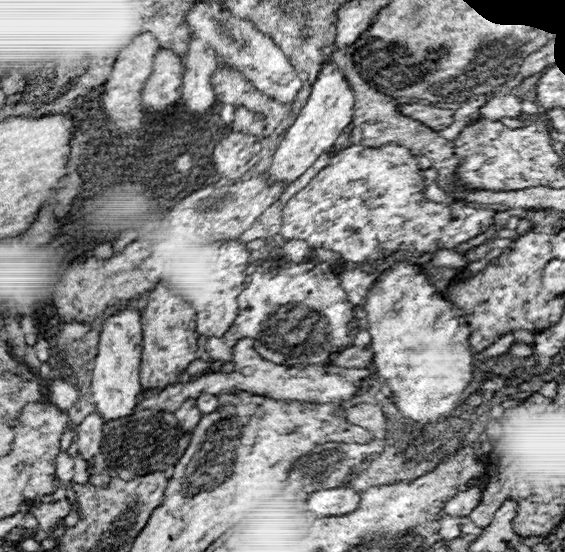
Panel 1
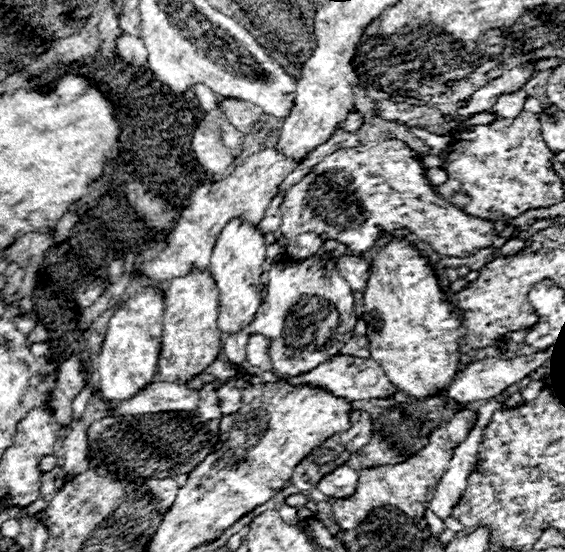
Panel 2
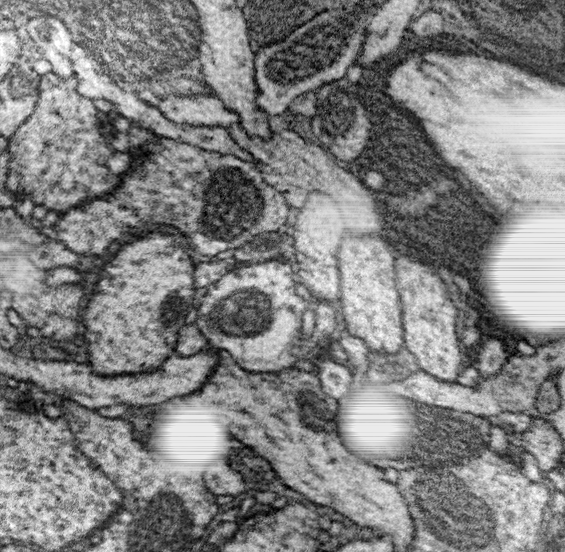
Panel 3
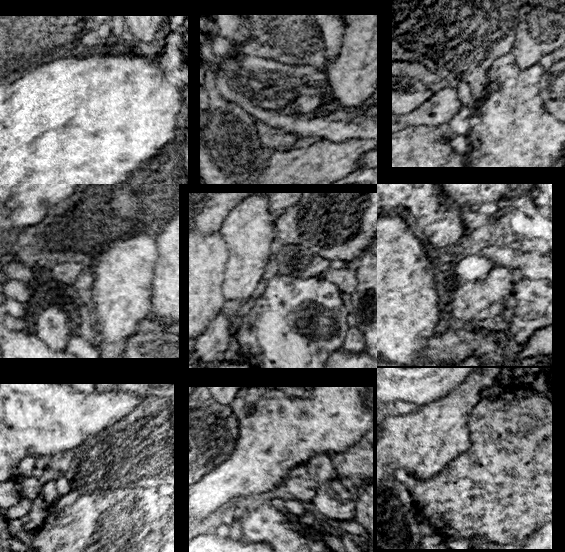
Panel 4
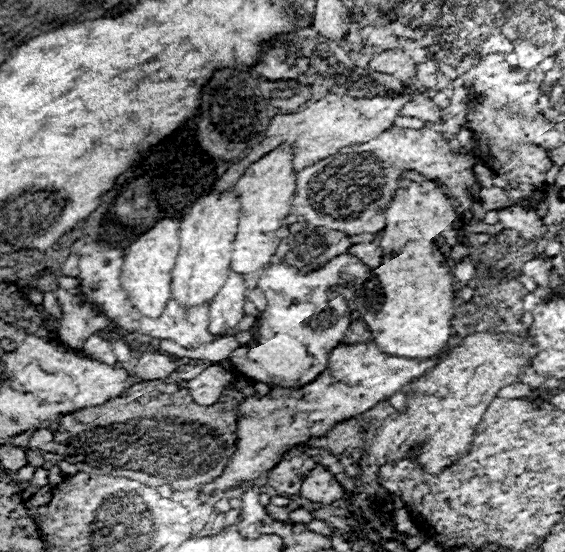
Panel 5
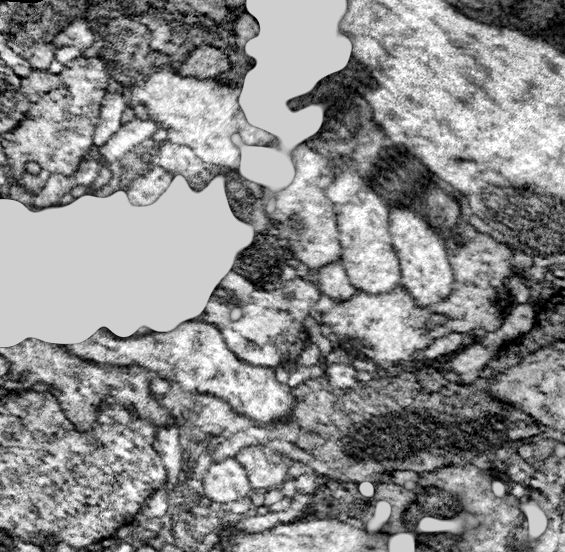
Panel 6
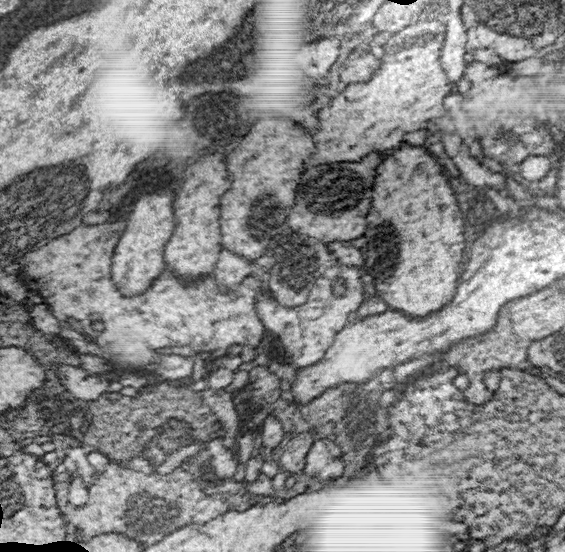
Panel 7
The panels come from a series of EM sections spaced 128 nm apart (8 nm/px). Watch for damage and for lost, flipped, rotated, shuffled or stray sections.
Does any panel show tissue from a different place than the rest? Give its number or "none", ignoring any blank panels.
none

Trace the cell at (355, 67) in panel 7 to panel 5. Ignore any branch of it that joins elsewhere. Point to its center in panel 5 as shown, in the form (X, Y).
(397, 63)

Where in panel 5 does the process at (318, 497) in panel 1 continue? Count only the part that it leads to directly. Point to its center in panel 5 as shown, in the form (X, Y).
(319, 487)

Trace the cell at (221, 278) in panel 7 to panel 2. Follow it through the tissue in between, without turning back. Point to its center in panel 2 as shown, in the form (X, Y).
(208, 405)

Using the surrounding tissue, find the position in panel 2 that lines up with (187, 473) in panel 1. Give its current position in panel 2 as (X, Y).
(205, 471)

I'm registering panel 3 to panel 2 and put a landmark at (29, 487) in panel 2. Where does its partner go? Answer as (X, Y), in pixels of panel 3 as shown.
(545, 465)

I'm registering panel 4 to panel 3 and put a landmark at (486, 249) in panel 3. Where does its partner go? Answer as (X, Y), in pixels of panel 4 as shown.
(61, 231)

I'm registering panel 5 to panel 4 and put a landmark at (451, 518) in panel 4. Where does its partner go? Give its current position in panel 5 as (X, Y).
(447, 526)

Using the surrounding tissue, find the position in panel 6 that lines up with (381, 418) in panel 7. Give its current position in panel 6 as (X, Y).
(170, 427)

